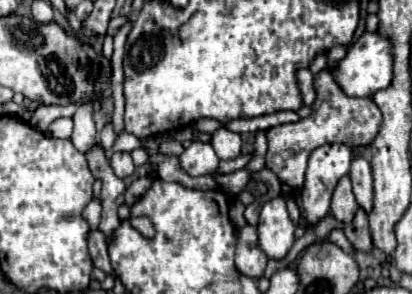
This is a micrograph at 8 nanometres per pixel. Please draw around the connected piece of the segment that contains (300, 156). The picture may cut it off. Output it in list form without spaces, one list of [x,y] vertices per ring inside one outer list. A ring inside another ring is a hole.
[[[322,70],[316,74],[314,80],[316,88],[316,102],[312,104],[314,114],[308,118],[302,118],[294,124],[280,124],[268,130],[268,152],[266,152],[266,168],[270,168],[280,182],[288,184],[294,190],[300,190],[304,184],[306,174],[306,162],[312,150],[320,148],[322,144],[330,142],[344,142],[348,146],[368,146],[372,138],[378,134],[380,126],[380,108],[374,104],[372,98],[356,98],[348,96],[340,84],[334,80],[332,72]]]

